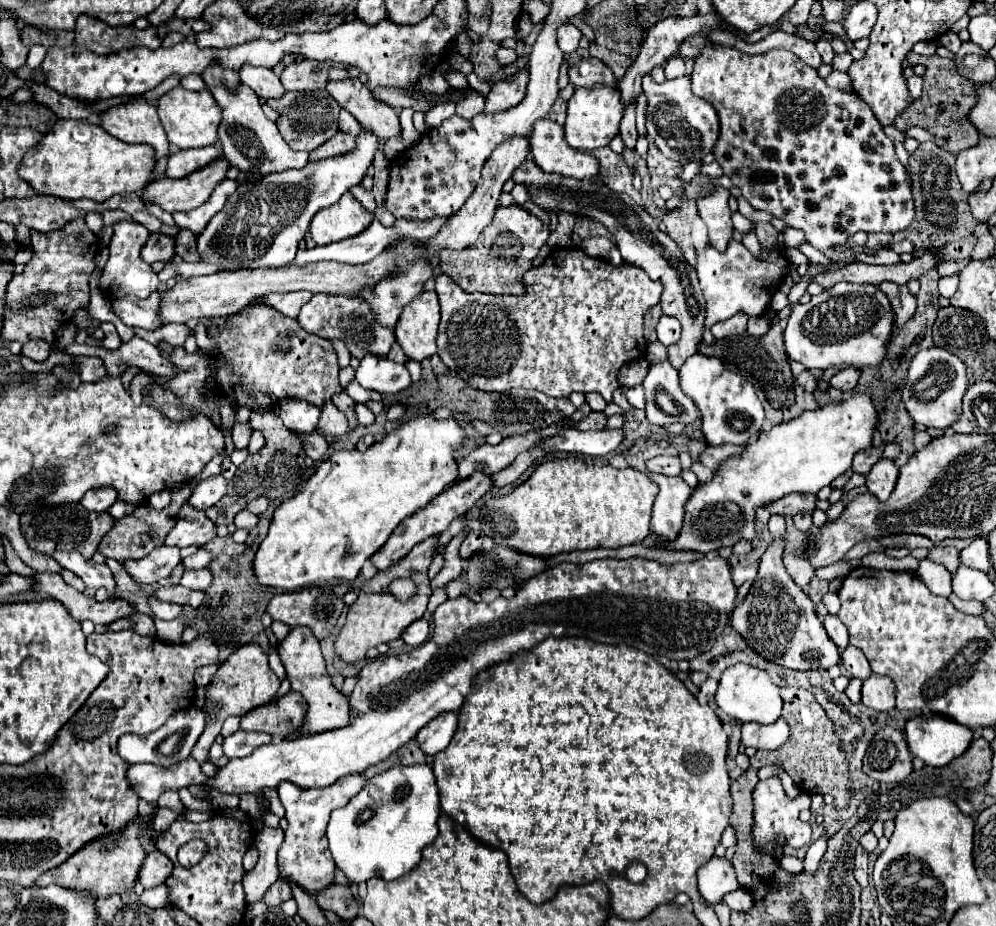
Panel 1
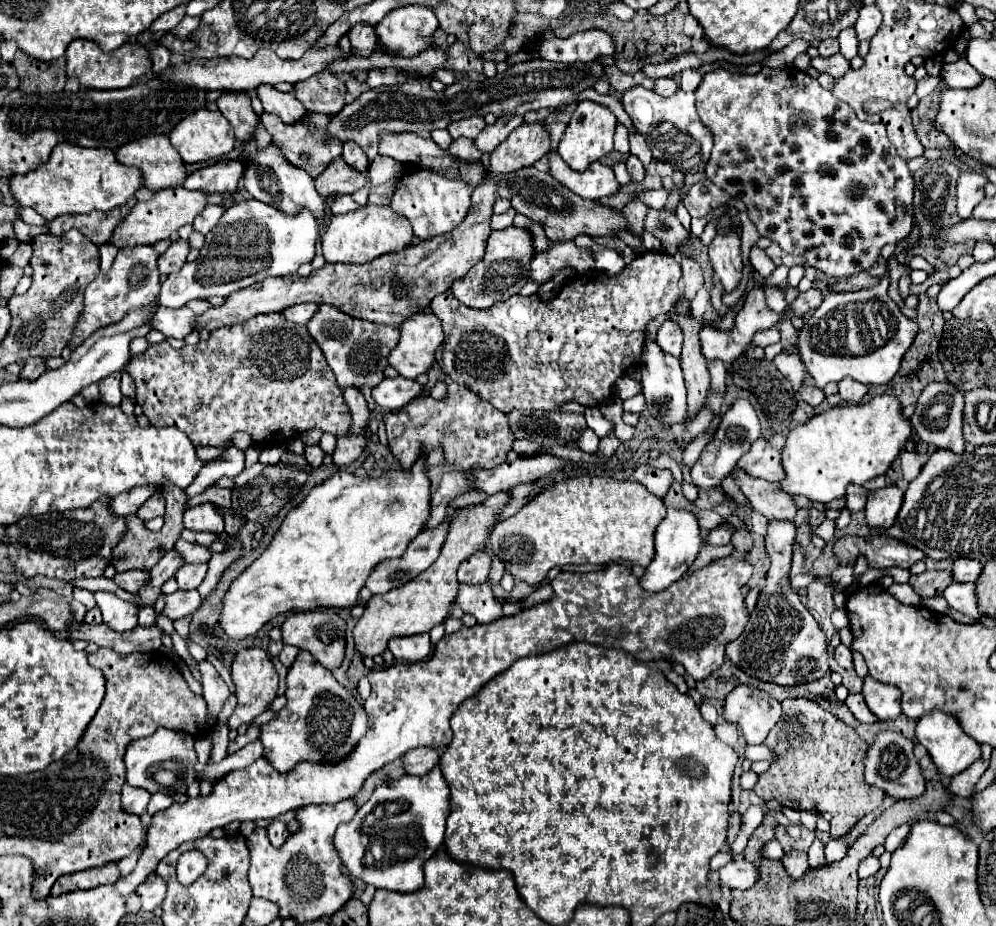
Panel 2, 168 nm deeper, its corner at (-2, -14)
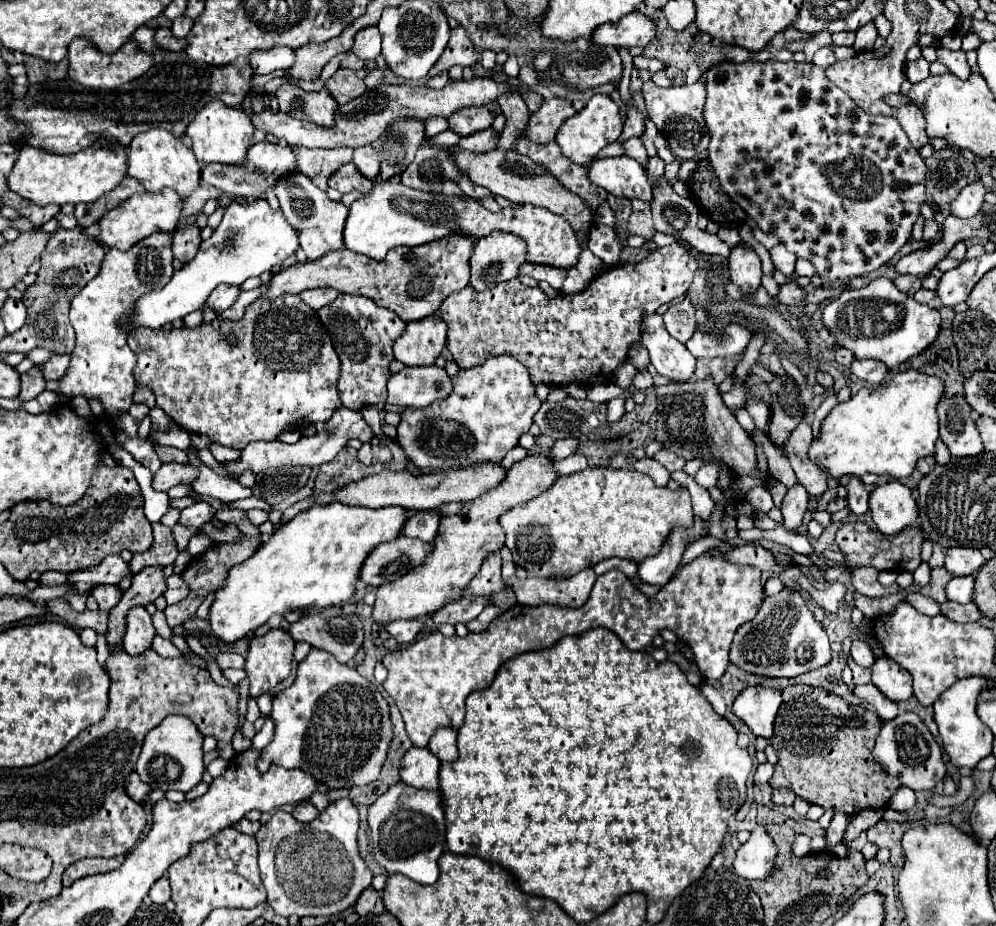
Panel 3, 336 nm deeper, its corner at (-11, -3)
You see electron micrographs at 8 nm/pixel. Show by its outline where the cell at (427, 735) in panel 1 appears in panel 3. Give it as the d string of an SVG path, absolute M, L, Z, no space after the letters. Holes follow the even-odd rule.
M411 747L401 761L401 781L413 787L439 787L439 759L427 747Z

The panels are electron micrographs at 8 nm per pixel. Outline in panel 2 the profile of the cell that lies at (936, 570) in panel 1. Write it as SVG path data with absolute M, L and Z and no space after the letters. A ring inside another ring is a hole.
M936 596L936 598L924 598L924 600L922 600L922 606L926 606L928 610L934 610L934 612L940 612L940 614L944 614L944 612L948 610L948 604L944 602L942 596Z

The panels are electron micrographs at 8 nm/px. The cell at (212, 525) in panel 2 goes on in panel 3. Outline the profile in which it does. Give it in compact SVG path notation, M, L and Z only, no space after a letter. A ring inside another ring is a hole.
M199 501L187 509L181 511L181 517L179 517L179 523L185 525L185 527L201 527L203 523L211 521L215 517L217 509L205 501Z

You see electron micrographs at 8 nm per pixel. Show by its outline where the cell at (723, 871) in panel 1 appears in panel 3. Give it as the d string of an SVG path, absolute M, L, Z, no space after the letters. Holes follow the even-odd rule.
M757 825L751 833L751 839L737 849L733 861L733 871L747 880L764 880L769 877L777 857L777 845L769 837L763 825Z

